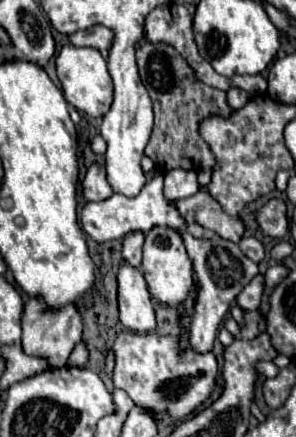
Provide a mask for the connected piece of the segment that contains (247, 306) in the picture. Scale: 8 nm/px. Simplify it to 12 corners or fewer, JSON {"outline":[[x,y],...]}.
{"outline":[[255,276],[251,284],[237,296],[243,312],[253,312],[261,304],[263,276]]}

